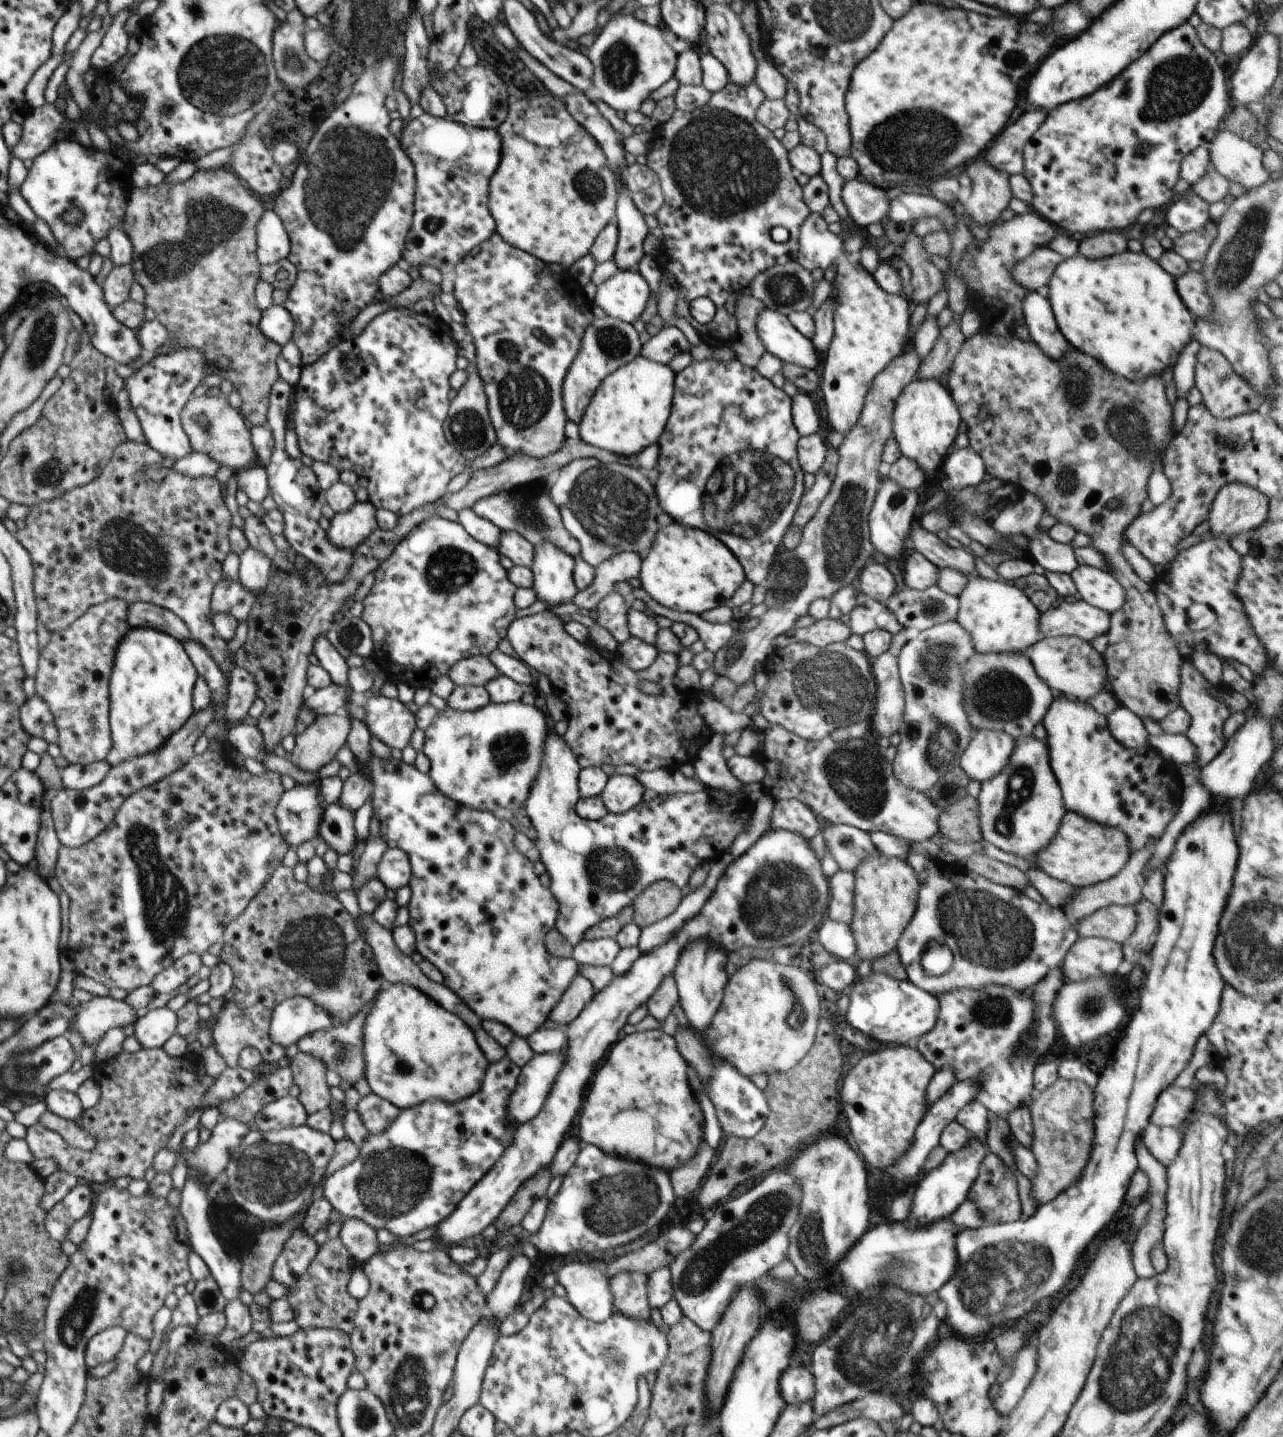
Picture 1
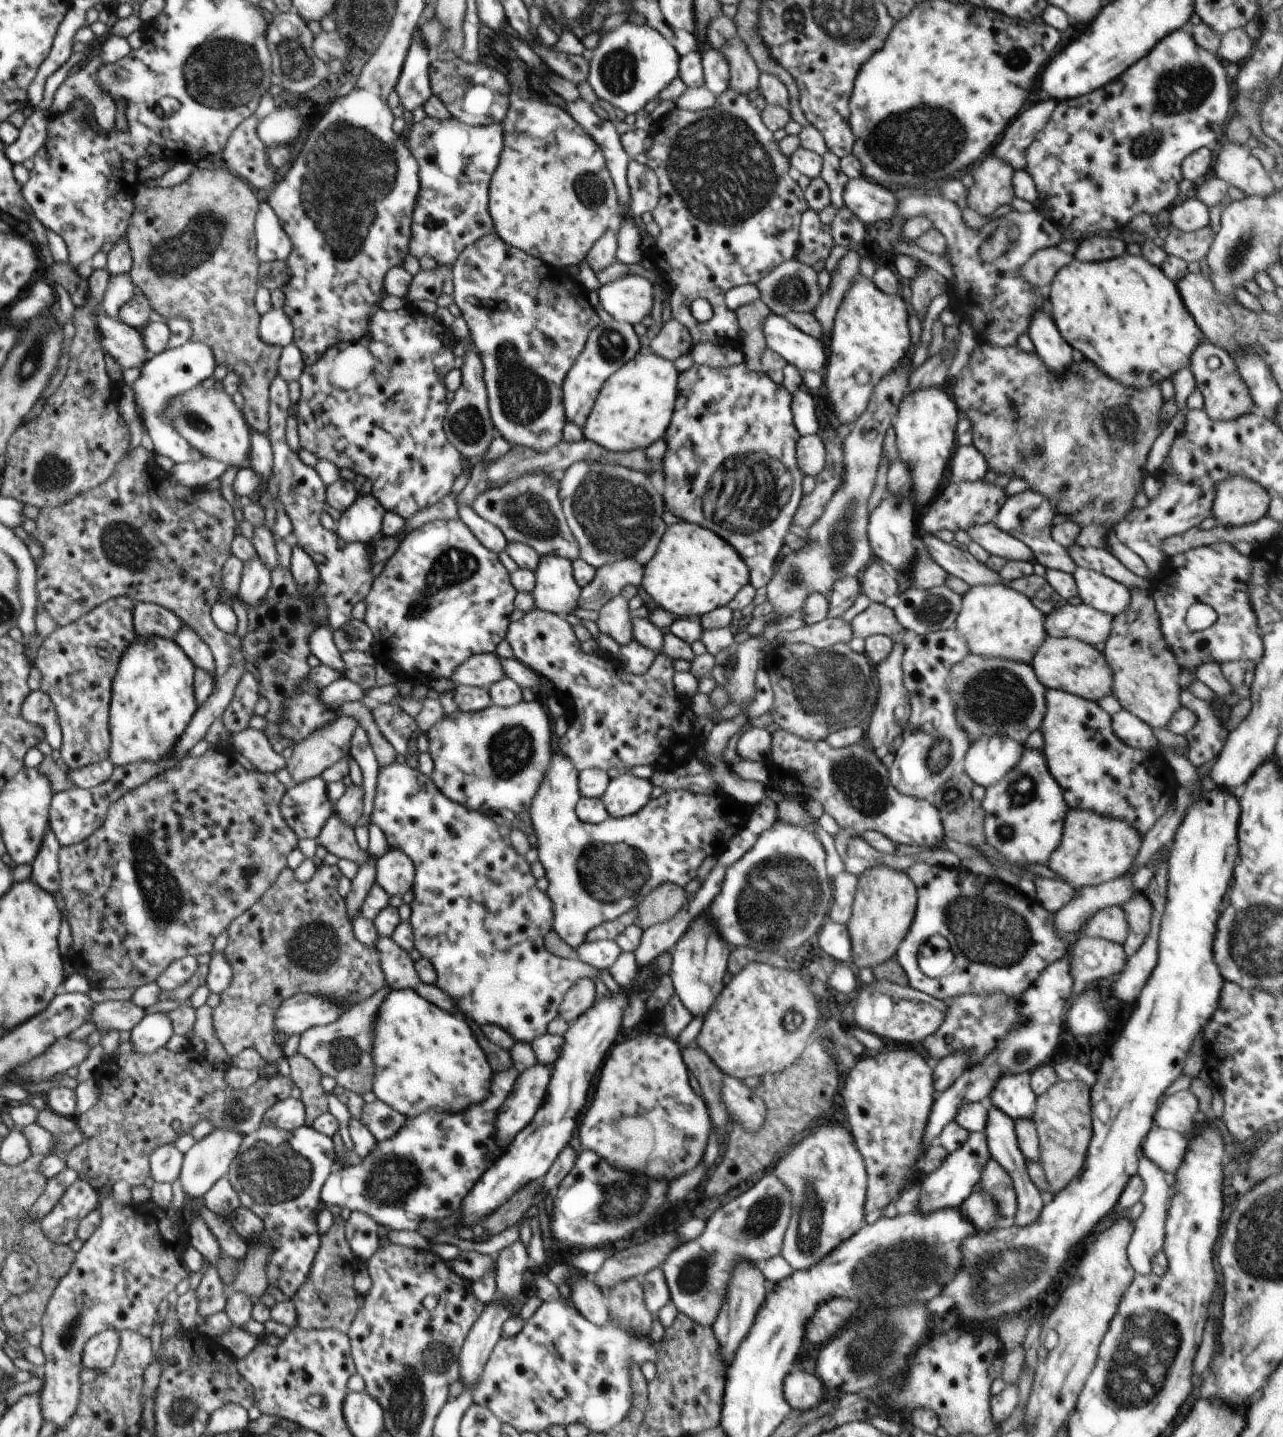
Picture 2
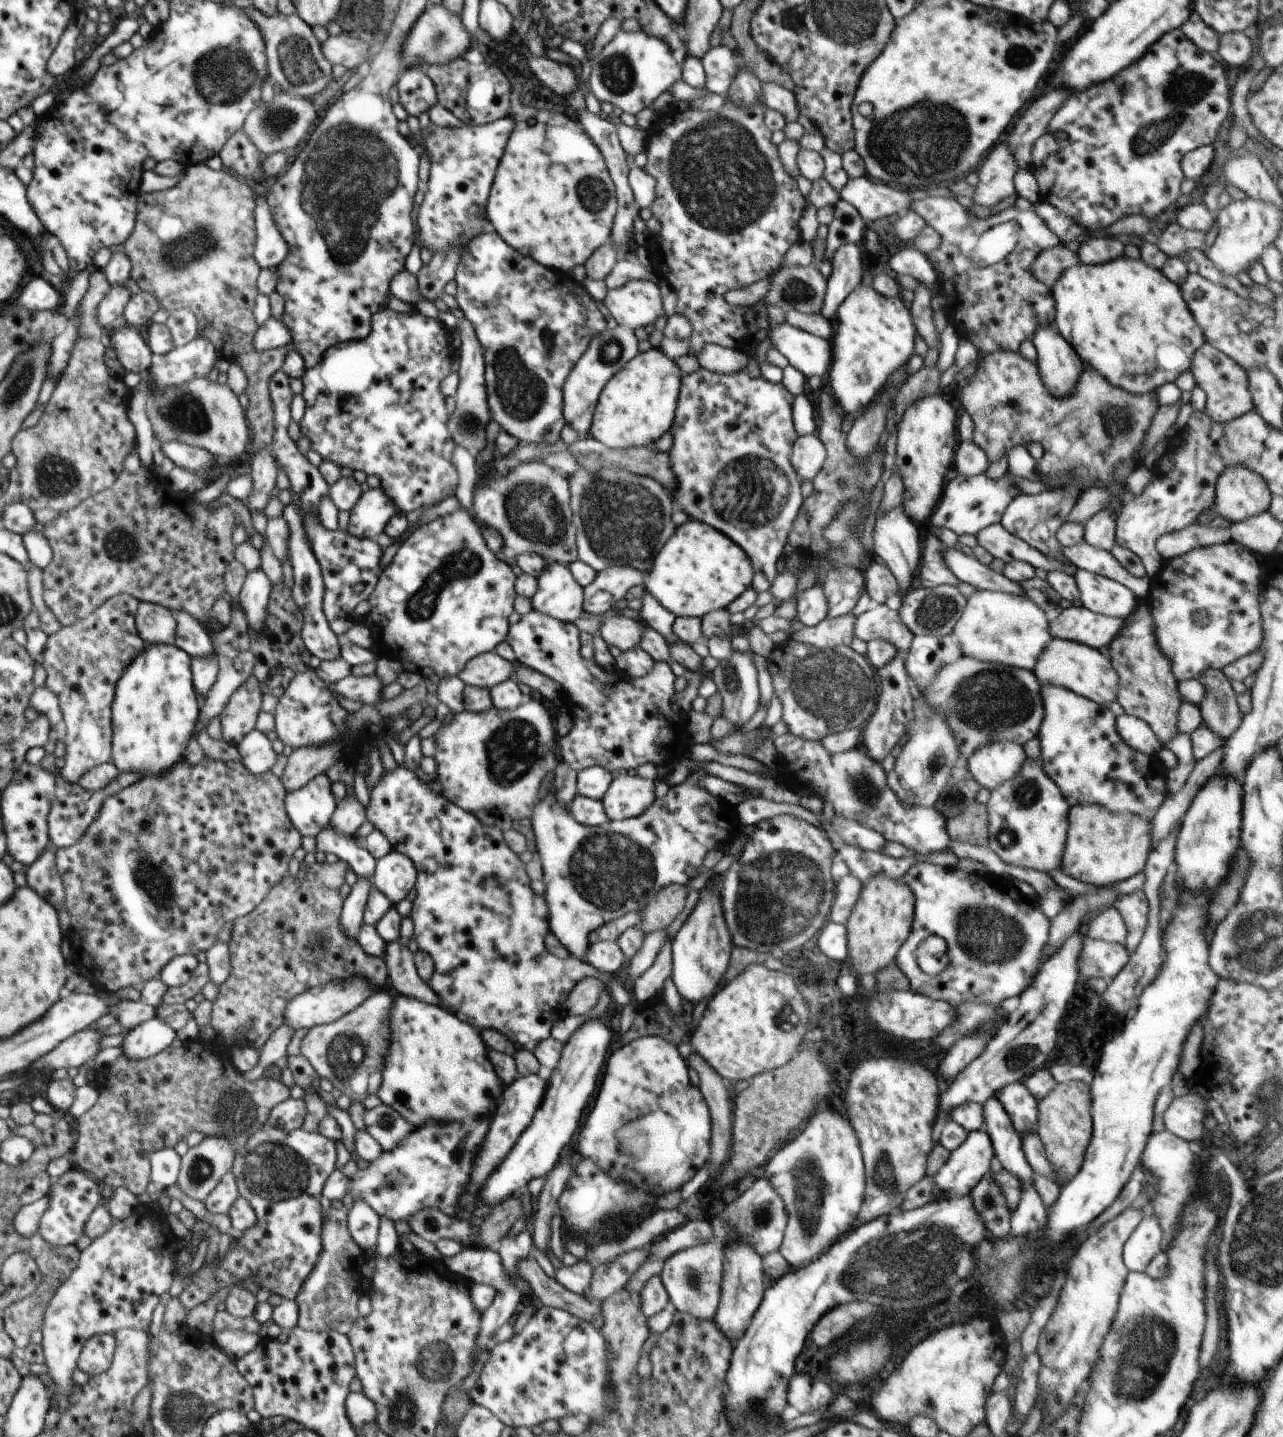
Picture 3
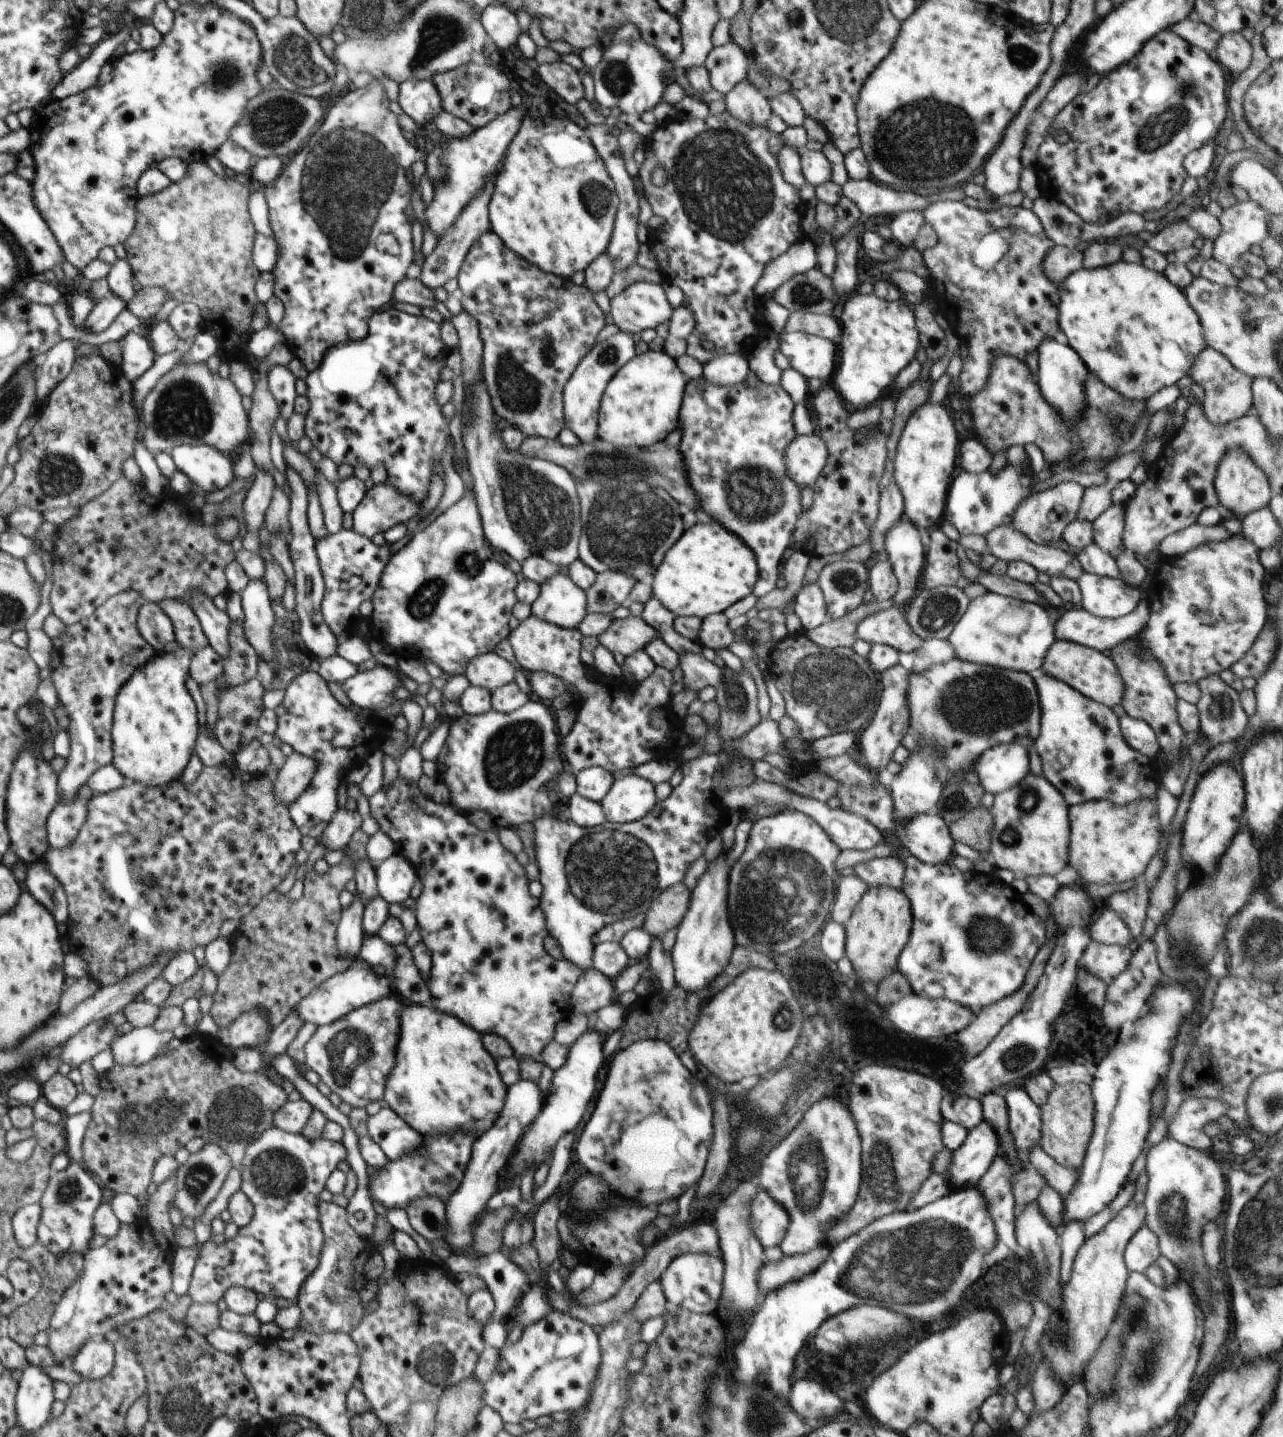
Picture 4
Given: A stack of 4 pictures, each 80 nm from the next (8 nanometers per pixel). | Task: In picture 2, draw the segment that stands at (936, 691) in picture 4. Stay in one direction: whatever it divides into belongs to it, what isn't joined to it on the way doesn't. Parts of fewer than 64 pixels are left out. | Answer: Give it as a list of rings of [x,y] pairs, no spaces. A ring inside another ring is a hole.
[[[970,653],[951,668],[947,684],[955,704],[959,725],[967,733],[971,744],[983,736],[1006,735],[1024,746],[1027,738],[1041,727],[1046,712],[1047,688],[1039,681],[1031,664],[986,658]]]

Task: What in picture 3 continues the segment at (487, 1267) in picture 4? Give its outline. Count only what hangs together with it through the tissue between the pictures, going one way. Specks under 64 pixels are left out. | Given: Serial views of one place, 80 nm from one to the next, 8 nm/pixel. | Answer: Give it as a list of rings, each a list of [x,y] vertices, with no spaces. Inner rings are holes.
[[[475,1243],[464,1246],[456,1256],[443,1257],[442,1261],[448,1270],[452,1271],[455,1275],[460,1275],[471,1283],[471,1285],[482,1283],[492,1285],[492,1288],[496,1289],[497,1293],[492,1304],[481,1314],[480,1332],[477,1338],[477,1345],[479,1346],[477,1354],[483,1350],[490,1350],[494,1346],[491,1336],[493,1336],[497,1328],[508,1323],[508,1320],[512,1318],[512,1314],[518,1308],[518,1302],[526,1296],[521,1278],[519,1277],[517,1280],[516,1277],[511,1277],[507,1273],[498,1251],[478,1247]]]

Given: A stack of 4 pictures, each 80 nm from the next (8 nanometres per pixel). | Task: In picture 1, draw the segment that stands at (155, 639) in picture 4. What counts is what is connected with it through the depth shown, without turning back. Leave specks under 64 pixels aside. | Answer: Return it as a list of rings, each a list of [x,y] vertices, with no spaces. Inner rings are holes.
[[[142,601],[129,604],[127,621],[132,629],[154,629],[180,642],[194,639],[186,623],[179,616],[151,602]]]

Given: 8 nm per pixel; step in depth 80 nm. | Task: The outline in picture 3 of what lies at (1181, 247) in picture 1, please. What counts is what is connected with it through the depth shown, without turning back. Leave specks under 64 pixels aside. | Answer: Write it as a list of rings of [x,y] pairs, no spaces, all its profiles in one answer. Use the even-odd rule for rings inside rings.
[[[1170,222],[1158,237],[1156,246],[1168,257],[1178,257],[1188,248],[1196,248],[1206,252],[1204,240],[1206,233],[1182,228],[1177,222]]]

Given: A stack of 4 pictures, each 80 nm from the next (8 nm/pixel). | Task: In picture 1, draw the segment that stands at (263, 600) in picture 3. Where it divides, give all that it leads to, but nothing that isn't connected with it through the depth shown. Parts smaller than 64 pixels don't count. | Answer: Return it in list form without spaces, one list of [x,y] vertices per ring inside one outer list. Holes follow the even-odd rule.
[[[248,547],[239,556],[239,583],[253,593],[261,593],[270,580],[271,560],[255,548]]]

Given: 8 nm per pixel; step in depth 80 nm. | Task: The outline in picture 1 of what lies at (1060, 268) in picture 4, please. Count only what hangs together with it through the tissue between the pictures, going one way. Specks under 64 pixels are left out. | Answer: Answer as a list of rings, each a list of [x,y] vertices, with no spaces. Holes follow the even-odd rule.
[[[1038,247],[1030,256],[1017,263],[1013,269],[1016,282],[1024,285],[1030,292],[1049,286],[1054,269],[1066,258],[1048,247]]]

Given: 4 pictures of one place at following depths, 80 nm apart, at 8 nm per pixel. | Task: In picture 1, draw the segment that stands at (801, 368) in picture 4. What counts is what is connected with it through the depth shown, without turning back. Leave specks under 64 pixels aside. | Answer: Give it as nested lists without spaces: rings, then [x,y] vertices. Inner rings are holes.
[[[765,308],[756,323],[758,336],[768,352],[784,363],[819,370],[822,355],[814,343],[804,336],[780,311]]]

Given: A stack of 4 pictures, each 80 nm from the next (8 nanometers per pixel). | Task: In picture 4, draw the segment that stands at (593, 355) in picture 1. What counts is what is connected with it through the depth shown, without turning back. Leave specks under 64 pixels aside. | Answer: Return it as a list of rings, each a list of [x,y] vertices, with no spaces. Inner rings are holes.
[[[619,331],[608,339],[594,344],[591,351],[580,361],[563,390],[563,415],[565,426],[570,428],[582,443],[593,443],[598,436],[598,411],[608,382],[636,352],[632,335]]]

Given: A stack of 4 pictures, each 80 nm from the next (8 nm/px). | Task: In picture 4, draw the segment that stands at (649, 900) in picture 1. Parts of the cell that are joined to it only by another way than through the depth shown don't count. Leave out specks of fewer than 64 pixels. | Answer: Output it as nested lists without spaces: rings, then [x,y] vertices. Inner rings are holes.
[[[682,882],[667,888],[656,897],[649,909],[645,912],[644,930],[648,931],[652,937],[662,937],[670,929],[676,929],[682,922],[683,916],[689,907],[691,890]]]

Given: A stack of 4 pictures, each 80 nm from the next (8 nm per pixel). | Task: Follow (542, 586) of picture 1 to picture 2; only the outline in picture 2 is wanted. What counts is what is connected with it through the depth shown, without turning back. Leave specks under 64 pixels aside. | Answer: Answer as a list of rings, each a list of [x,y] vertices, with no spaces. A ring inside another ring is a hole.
[[[554,554],[541,556],[531,593],[537,609],[565,617],[574,612],[581,588],[574,580],[572,562]]]

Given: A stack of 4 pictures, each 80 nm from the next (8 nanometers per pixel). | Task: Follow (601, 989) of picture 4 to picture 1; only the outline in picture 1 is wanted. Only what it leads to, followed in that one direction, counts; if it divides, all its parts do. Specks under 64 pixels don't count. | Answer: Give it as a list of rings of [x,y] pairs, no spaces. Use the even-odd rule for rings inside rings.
[[[581,974],[564,991],[560,1002],[551,1010],[549,1018],[560,1026],[569,1025],[593,999],[595,988]]]

